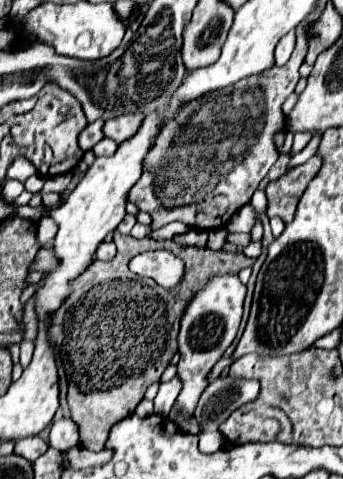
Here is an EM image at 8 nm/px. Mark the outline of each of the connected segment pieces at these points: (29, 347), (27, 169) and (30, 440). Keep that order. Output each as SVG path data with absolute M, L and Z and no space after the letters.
M24 339L24 341L20 343L20 365L23 368L28 367L28 363L30 363L30 359L32 359L32 351L34 351L34 343L28 341L28 339Z
M16 159L10 169L8 169L6 178L15 179L22 183L25 183L30 175L36 174L34 165L30 165L30 161L24 161L24 159Z
M26 437L26 439L22 439L22 441L16 441L16 447L14 447L14 451L16 451L18 455L26 457L26 459L32 461L32 463L34 463L40 455L44 455L46 449L48 449L48 445L46 445L46 441L44 441L42 437Z

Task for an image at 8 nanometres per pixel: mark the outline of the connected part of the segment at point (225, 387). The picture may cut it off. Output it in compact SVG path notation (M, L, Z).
M218 377L214 383L210 383L200 401L194 417L200 423L200 449L204 453L214 453L222 449L227 439L219 431L220 423L238 409L242 403L248 403L256 399L258 395L258 381L242 381L242 379L230 379L230 377Z

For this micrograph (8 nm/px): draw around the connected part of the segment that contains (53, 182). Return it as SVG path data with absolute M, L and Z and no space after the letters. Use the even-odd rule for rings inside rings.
M71 172L56 175L55 177L48 177L46 178L43 188L38 194L42 195L43 193L48 192L61 193L70 184L72 177L73 174Z

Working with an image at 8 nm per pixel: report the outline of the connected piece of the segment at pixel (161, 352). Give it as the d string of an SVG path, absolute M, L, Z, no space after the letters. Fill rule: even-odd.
M113 234L118 253L112 261L92 261L90 267L70 281L70 295L56 309L48 325L48 339L64 363L68 379L68 405L72 419L80 425L82 445L100 447L108 439L112 425L130 417L152 383L160 383L164 369L178 351L178 331L186 305L212 277L238 275L240 269L252 267L256 259L244 253L226 253L212 249L180 247L174 241L134 239ZM168 249L184 259L184 277L176 289L162 289L146 277L130 273L128 261L140 251Z

